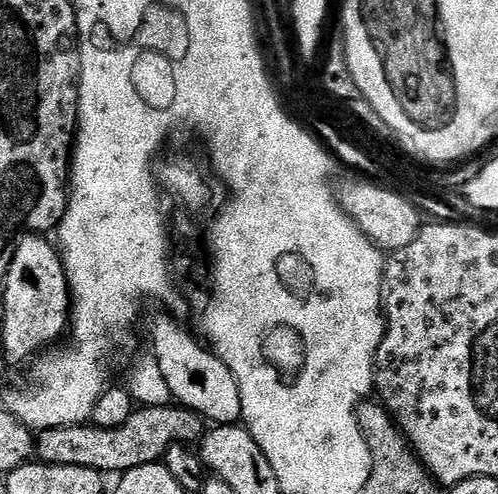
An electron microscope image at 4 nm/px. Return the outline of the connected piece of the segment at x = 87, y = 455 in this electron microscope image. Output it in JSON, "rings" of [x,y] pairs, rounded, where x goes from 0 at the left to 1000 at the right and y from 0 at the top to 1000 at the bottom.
{"rings":[[[281,822],[251,852],[233,864],[193,864],[181,854],[149,856],[129,864],[90,864],[72,879],[70,921],[76,935],[106,943],[163,943],[201,957],[265,953],[283,941],[325,931],[327,919],[349,897],[392,901],[412,879],[412,850],[394,832],[376,824]]]}

